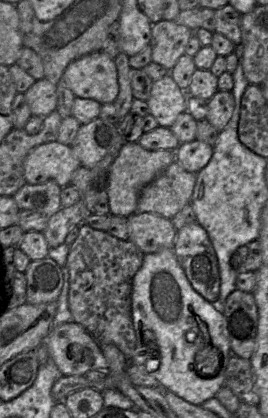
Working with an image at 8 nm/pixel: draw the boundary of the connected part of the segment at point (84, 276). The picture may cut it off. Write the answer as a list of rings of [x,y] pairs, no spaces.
[[[82,223],[76,240],[70,245],[66,262],[70,274],[68,304],[74,321],[85,328],[98,344],[115,345],[128,360],[134,356],[136,348],[131,311],[132,280],[142,265],[144,255],[130,240],[118,239],[107,231]]]

